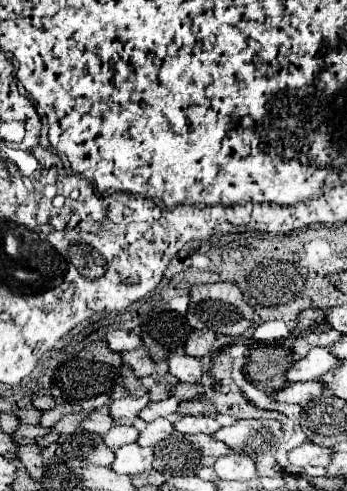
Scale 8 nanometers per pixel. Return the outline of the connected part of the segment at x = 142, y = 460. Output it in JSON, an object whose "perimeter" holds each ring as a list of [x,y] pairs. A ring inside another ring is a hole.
{"perimeter":[[[131,443],[115,451],[115,463],[111,465],[111,469],[123,475],[145,473],[153,467],[153,455],[153,447],[141,447],[137,443]]]}

